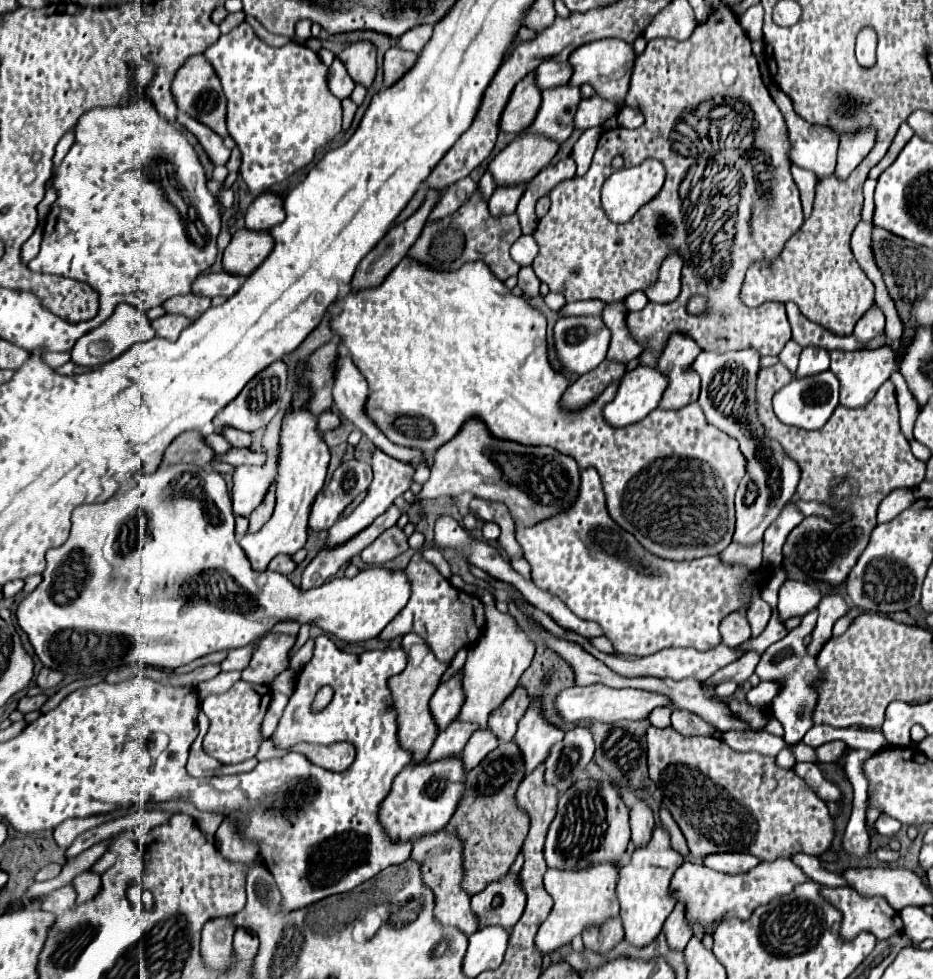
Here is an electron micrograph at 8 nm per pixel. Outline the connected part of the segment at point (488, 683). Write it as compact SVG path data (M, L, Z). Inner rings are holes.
M478 587L478 591L486 605L488 623L486 623L482 637L468 649L468 659L462 669L462 691L464 691L466 699L464 699L464 705L456 719L474 723L474 725L478 725L478 729L486 729L490 713L494 709L498 709L498 705L502 705L502 701L506 701L506 697L510 697L510 693L518 685L520 675L528 669L528 665L534 657L534 643L518 629L516 621L510 615L504 615L494 607L490 589Z

